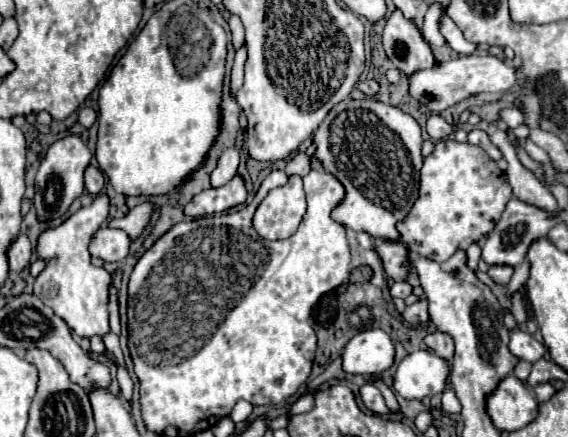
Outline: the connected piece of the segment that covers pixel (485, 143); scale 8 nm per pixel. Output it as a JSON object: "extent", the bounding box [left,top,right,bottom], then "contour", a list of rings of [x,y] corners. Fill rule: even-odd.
{"extent":[468,128,500,158],"contour":[[[474,128],[472,132],[468,132],[468,142],[470,142],[470,144],[474,144],[474,146],[484,148],[492,158],[500,158],[500,150],[490,142],[490,138],[488,138],[488,134],[486,134],[484,130]]]}

